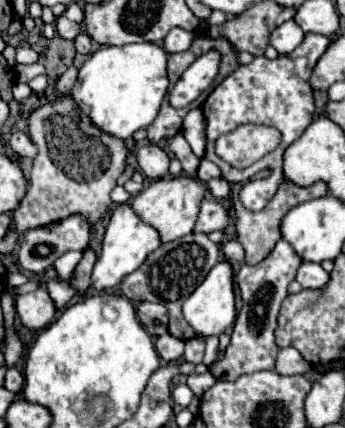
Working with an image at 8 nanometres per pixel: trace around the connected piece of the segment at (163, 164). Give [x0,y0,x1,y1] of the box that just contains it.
[137,143,169,179]

